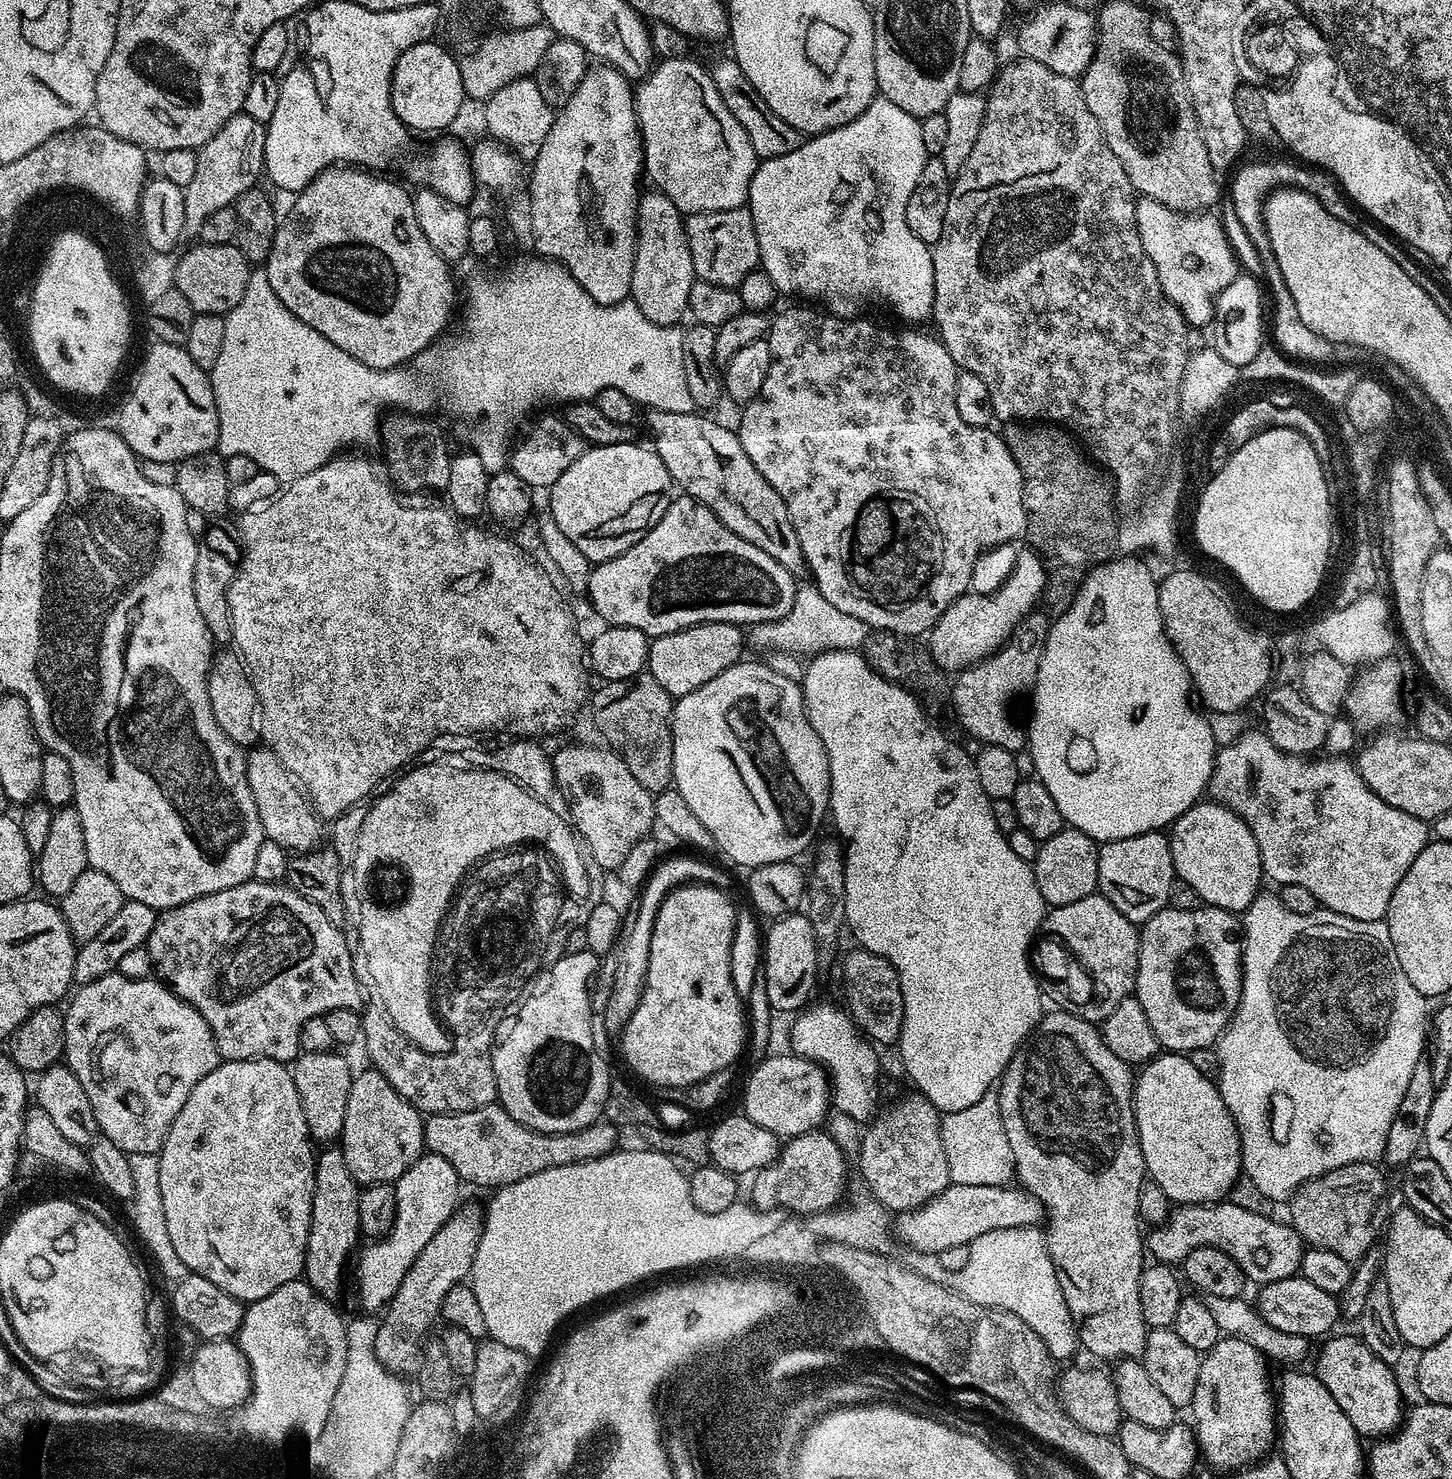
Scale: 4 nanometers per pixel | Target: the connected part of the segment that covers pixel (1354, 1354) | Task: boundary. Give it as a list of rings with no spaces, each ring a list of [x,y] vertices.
[[[1332,1334],[1323,1341],[1324,1344],[1320,1348],[1320,1353],[1315,1353],[1316,1368],[1314,1367],[1314,1375],[1320,1379],[1322,1386],[1326,1386],[1326,1390],[1330,1390],[1330,1394],[1334,1394],[1334,1402],[1338,1402],[1338,1406],[1342,1406],[1342,1414],[1346,1414],[1346,1418],[1350,1418],[1350,1422],[1354,1426],[1354,1430],[1361,1437],[1367,1438],[1383,1438],[1396,1431],[1400,1427],[1400,1421],[1406,1415],[1406,1403],[1400,1397],[1400,1384],[1396,1381],[1393,1365],[1382,1362],[1382,1358],[1378,1358],[1373,1352],[1366,1347],[1364,1341],[1352,1336],[1336,1336]]]

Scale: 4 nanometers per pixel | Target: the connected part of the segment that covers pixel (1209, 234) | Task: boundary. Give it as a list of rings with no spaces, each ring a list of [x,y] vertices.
[[[1140,198],[1136,201],[1136,225],[1142,238],[1142,250],[1158,270],[1158,282],[1178,306],[1184,320],[1193,329],[1211,325],[1216,315],[1216,299],[1238,275],[1236,252],[1228,241],[1228,232],[1217,213],[1205,210],[1195,214],[1175,212],[1162,202]]]

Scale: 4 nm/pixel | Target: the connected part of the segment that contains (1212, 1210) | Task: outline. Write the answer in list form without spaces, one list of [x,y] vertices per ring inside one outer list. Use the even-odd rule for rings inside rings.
[[[1231,1202],[1181,1204],[1173,1207],[1163,1224],[1147,1233],[1146,1252],[1153,1261],[1176,1266],[1190,1250],[1210,1246],[1230,1254],[1243,1270],[1245,1281],[1252,1283],[1253,1280],[1256,1286],[1278,1282],[1299,1273],[1306,1245],[1291,1223],[1268,1218],[1265,1213],[1242,1210],[1242,1206],[1234,1206]]]

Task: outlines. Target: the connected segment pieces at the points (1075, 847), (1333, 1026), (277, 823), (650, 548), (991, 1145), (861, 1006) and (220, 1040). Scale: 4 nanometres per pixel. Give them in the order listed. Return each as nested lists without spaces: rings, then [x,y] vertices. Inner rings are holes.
[[[1067,826],[1054,834],[1054,838],[1043,841],[1032,864],[1032,873],[1036,876],[1036,885],[1045,905],[1054,908],[1070,906],[1070,902],[1078,902],[1081,898],[1093,895],[1098,888],[1099,853],[1097,841]]]
[[[1261,891],[1259,896],[1254,898],[1254,902],[1250,902],[1250,906],[1242,914],[1242,990],[1240,991],[1240,1001],[1236,1007],[1236,1012],[1232,1015],[1232,1020],[1228,1023],[1224,1033],[1215,1045],[1216,1053],[1220,1059],[1220,1074],[1218,1077],[1218,1087],[1222,1098],[1226,1102],[1226,1106],[1230,1110],[1230,1114],[1236,1123],[1236,1129],[1240,1135],[1240,1153],[1242,1154],[1242,1162],[1240,1163],[1243,1175],[1250,1178],[1250,1182],[1254,1182],[1254,1186],[1258,1186],[1258,1190],[1262,1190],[1262,1194],[1266,1194],[1266,1198],[1270,1202],[1276,1200],[1291,1201],[1292,1195],[1302,1187],[1307,1180],[1318,1178],[1322,1174],[1326,1174],[1330,1170],[1338,1170],[1338,1166],[1350,1166],[1351,1164],[1367,1164],[1376,1162],[1383,1157],[1384,1147],[1386,1146],[1386,1134],[1390,1134],[1390,1122],[1394,1122],[1394,1113],[1398,1111],[1398,1105],[1402,1102],[1402,1094],[1406,1094],[1406,1085],[1410,1083],[1410,1074],[1414,1074],[1414,1066],[1418,1066],[1418,1062],[1422,1059],[1426,1052],[1426,1042],[1420,1039],[1420,1028],[1404,1028],[1404,977],[1402,966],[1398,966],[1398,958],[1392,960],[1394,948],[1388,948],[1388,940],[1390,938],[1390,930],[1387,928],[1384,920],[1375,920],[1374,922],[1362,922],[1361,920],[1351,921],[1352,928],[1352,952],[1328,952],[1336,944],[1336,927],[1342,924],[1341,917],[1335,912],[1327,910],[1319,913],[1320,920],[1312,916],[1303,916],[1302,914],[1290,914],[1290,910],[1286,910],[1286,906],[1282,906],[1279,895],[1275,891]]]
[[[253,746],[247,749],[244,757],[246,762],[246,782],[250,782],[250,794],[254,794],[254,806],[258,806],[258,818],[262,818],[262,830],[265,837],[292,854],[311,852],[321,847],[326,836],[325,821],[312,809],[312,801],[308,799],[303,788],[296,783],[282,766],[282,758],[274,754],[267,746]]]
[[[680,494],[673,499],[672,505],[668,507],[666,514],[662,514],[660,521],[643,538],[638,542],[634,542],[634,546],[630,546],[630,550],[626,550],[618,558],[610,558],[606,562],[593,567],[588,579],[586,597],[588,596],[589,602],[592,603],[593,610],[604,619],[603,623],[605,625],[630,626],[634,630],[642,630],[650,638],[655,638],[665,636],[671,632],[680,632],[683,628],[692,628],[696,624],[722,622],[723,624],[735,624],[737,626],[751,626],[781,620],[794,606],[797,587],[797,577],[791,576],[786,570],[786,566],[774,562],[774,558],[770,558],[770,554],[766,554],[766,550],[758,550],[758,546],[746,542],[746,538],[738,538],[738,534],[731,532],[710,509],[702,506],[702,502],[691,500],[689,496]]]
[[[995,1089],[988,1091],[978,1102],[974,1102],[973,1105],[963,1110],[945,1113],[941,1117],[940,1133],[942,1134],[942,1148],[946,1153],[946,1162],[950,1167],[951,1183],[968,1186],[1006,1186],[1013,1181],[1015,1175],[1013,1151],[1002,1123],[1000,1095]]]
[[[859,946],[853,948],[853,952],[848,952],[845,956],[843,953],[842,963],[838,968],[838,972],[844,975],[843,1003],[846,1005],[846,1011],[869,1040],[877,1045],[895,1045],[900,1039],[904,1017],[902,986],[898,974],[894,966],[886,962],[886,958],[875,956],[873,952],[866,952]]]
[[[255,878],[242,882],[238,886],[230,886],[230,890],[218,890],[214,894],[206,894],[202,898],[194,898],[177,908],[165,908],[157,915],[154,930],[150,930],[150,938],[146,945],[146,953],[152,959],[156,967],[155,975],[163,983],[171,988],[173,994],[182,998],[202,1018],[206,1020],[206,1026],[214,1034],[214,1042],[220,1051],[221,1061],[225,1060],[257,1060],[258,1058],[270,1058],[279,1064],[291,1065],[292,1061],[300,1055],[300,1031],[310,1018],[323,1016],[330,1010],[342,1010],[343,1008],[363,1009],[364,992],[362,980],[358,973],[352,969],[353,949],[350,947],[350,940],[343,936],[341,925],[330,922],[314,902],[310,902],[301,892],[284,882],[271,884],[262,882]]]

